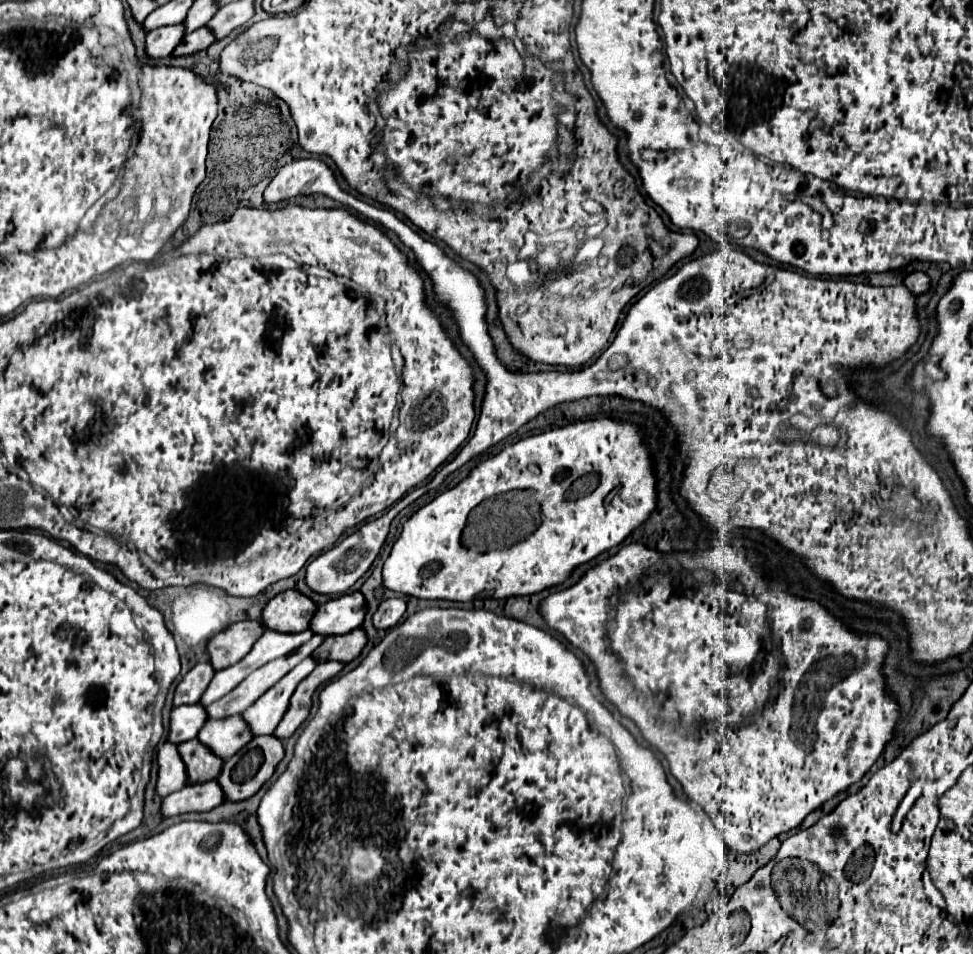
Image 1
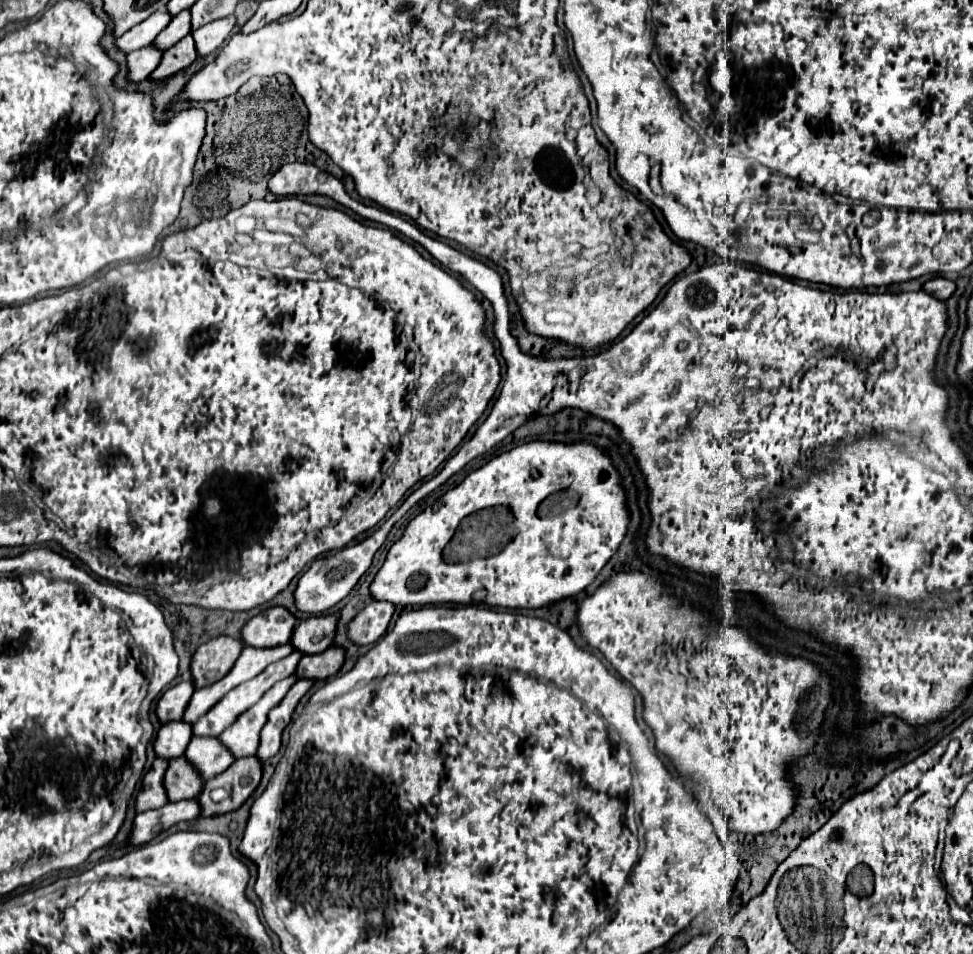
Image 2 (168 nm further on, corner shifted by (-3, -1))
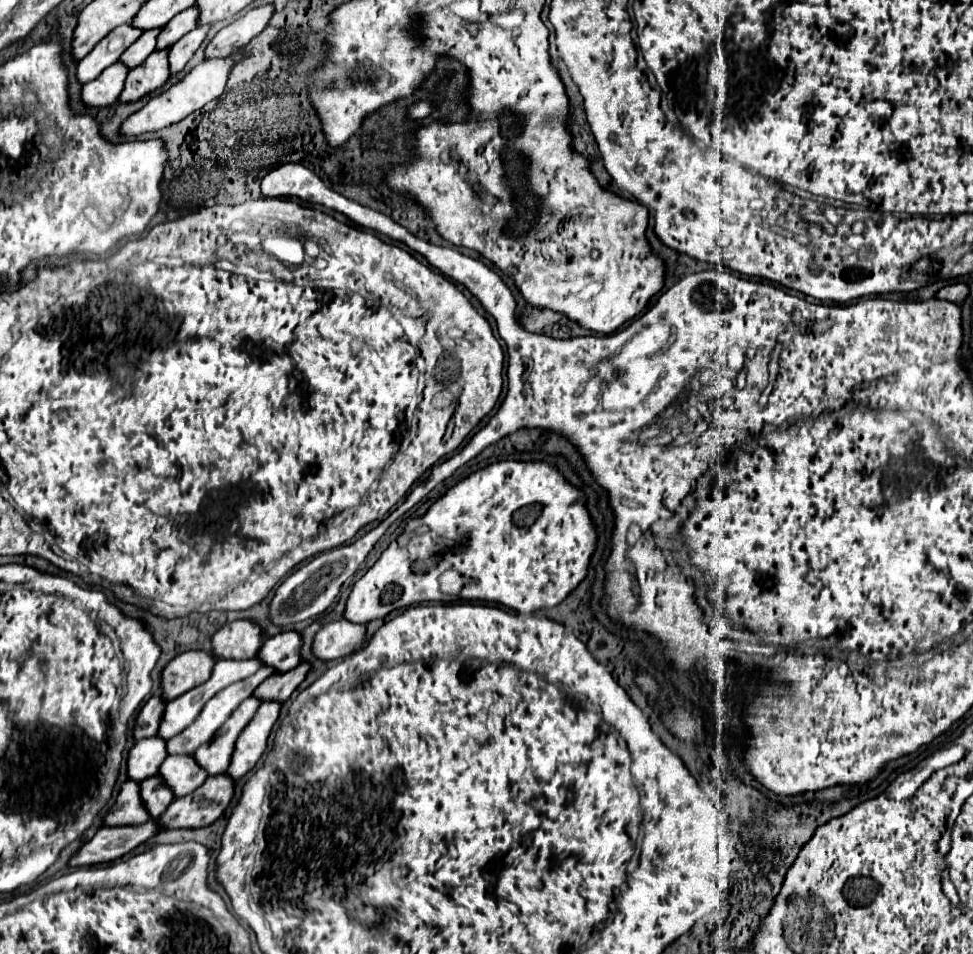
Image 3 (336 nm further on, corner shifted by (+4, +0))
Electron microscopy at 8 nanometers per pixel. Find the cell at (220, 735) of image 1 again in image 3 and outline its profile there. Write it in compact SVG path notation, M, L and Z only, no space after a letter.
M187 753L169 755L163 761L159 773L165 779L165 783L173 789L175 797L193 793L209 777L205 773L205 769L201 769L201 765L197 765L195 757L187 755Z

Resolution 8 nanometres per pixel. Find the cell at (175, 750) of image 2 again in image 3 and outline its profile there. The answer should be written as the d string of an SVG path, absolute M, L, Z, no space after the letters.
M149 737L135 743L135 747L129 751L129 777L135 781L143 781L145 777L151 777L159 771L161 761L165 761L165 743L161 737Z

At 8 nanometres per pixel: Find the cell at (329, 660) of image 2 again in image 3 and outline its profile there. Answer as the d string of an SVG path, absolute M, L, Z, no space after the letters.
M299 663L295 669L285 671L285 673L273 673L271 677L267 677L257 689L255 689L255 697L261 697L263 701L275 699L275 701L287 701L291 697L291 693L301 685L301 681L307 677L307 673L311 671L309 663Z

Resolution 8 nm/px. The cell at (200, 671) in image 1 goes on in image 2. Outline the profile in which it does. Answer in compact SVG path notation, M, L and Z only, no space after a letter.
M192 680L180 682L174 688L168 688L162 694L162 698L158 700L158 706L156 706L156 716L158 716L160 724L178 722L182 718L182 714L184 714L184 708L188 706L192 694L194 694Z

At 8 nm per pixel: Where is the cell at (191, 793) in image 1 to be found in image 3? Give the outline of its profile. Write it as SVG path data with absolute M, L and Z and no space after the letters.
M149 819L141 825L127 825L127 827L103 827L97 831L97 835L87 841L79 853L69 861L71 867L79 865L95 865L105 861L115 861L129 851L133 851L137 845L145 843L153 835L161 831L159 819Z

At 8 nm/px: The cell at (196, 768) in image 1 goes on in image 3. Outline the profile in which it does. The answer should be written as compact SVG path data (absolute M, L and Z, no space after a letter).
M153 775L141 783L141 799L149 809L149 815L159 819L175 799L175 793L169 789L169 785L165 785L161 775Z

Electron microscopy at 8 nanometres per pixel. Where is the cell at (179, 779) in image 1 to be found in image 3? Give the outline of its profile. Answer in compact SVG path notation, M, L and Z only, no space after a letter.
M125 781L115 805L105 815L105 825L139 825L149 819L145 805L141 805L141 783Z

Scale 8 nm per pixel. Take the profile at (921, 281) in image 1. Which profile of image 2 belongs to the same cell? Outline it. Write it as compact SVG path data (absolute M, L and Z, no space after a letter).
M934 278L924 284L924 292L932 294L934 298L940 298L940 300L948 300L954 294L954 290L956 290L956 284L946 278Z

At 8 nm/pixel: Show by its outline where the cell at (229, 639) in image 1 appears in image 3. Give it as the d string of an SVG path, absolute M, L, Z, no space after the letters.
M185 651L163 671L163 697L167 701L205 683L213 673L215 657L211 651Z

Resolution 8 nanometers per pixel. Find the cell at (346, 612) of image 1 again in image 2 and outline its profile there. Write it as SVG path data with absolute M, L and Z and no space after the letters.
M312 616L308 620L302 620L290 636L290 644L294 650L300 650L302 654L320 654L324 652L336 632L336 620L338 616Z

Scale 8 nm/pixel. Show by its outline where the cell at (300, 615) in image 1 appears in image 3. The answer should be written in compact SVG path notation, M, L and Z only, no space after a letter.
M239 619L223 625L213 635L213 653L215 657L225 659L253 659L257 657L263 645L263 631L251 619Z

